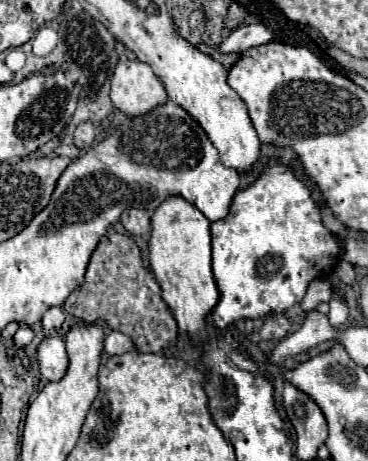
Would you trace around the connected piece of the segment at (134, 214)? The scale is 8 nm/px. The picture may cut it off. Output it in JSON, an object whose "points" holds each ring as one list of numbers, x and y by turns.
{"points":[[125,209,121,215,121,223,131,235,151,233,151,215,145,209]]}

